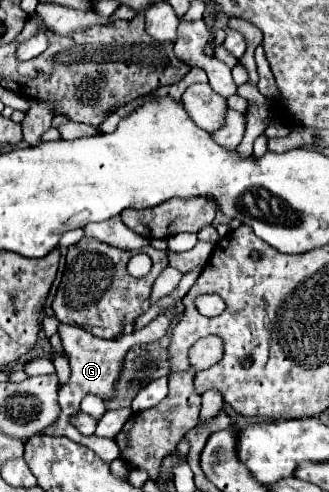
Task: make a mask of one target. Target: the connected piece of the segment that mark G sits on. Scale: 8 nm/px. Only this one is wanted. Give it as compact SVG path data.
M179 301L173 309L169 309L167 313L159 315L155 321L151 321L147 327L131 333L131 335L121 335L119 339L107 340L99 339L95 335L91 335L89 331L81 329L81 327L73 327L73 325L59 325L59 337L61 337L61 343L63 343L63 349L67 353L69 360L69 367L71 367L71 377L65 385L59 387L59 407L61 407L61 413L59 413L59 419L49 425L43 433L39 435L49 435L49 437L69 437L76 443L81 443L85 447L89 447L91 451L95 451L105 463L111 463L119 457L119 447L114 439L100 438L95 435L83 436L79 431L69 423L69 417L75 415L79 411L79 405L83 401L85 395L97 395L101 397L103 401L109 401L115 393L115 387L117 387L117 381L119 381L119 375L121 375L121 369L123 369L123 359L127 355L127 351L135 345L135 343L151 343L151 341L159 341L165 331L167 331L167 325L169 321L173 319L173 315L179 315L183 313L183 301Z

